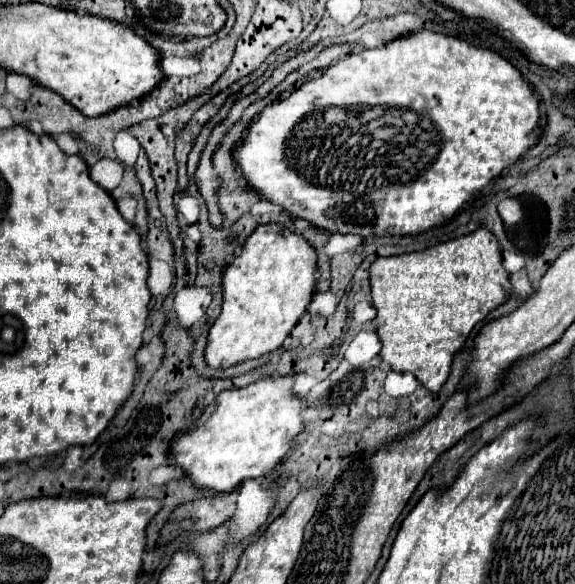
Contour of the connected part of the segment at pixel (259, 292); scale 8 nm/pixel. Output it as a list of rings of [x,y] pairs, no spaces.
[[[278,224],[258,226],[246,238],[242,252],[222,272],[222,312],[206,338],[206,364],[214,370],[226,370],[280,348],[310,304],[314,270],[316,254],[300,234]]]

